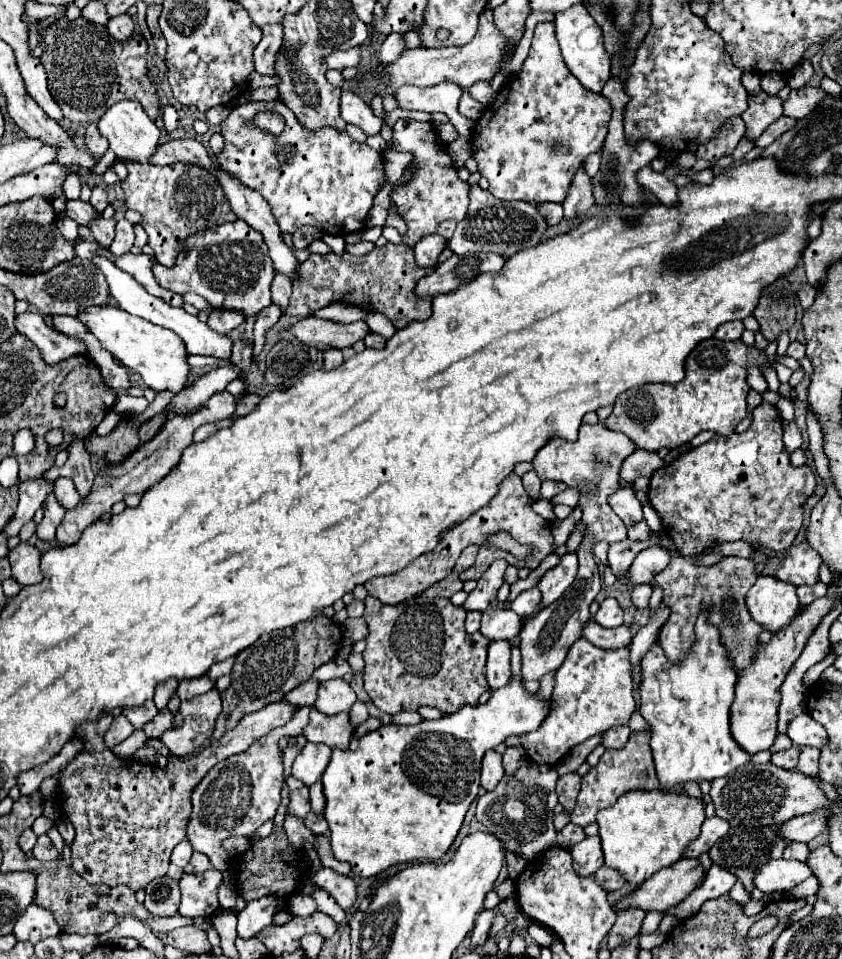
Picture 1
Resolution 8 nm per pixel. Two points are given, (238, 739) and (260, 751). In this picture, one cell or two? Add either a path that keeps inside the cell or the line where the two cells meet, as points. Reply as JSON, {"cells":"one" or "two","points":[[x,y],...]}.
{"cells":"two","points":[[212,769],[216,763],[224,761],[224,759],[228,759],[232,755],[246,752],[258,739],[269,734],[272,729],[283,727],[288,723]]}

